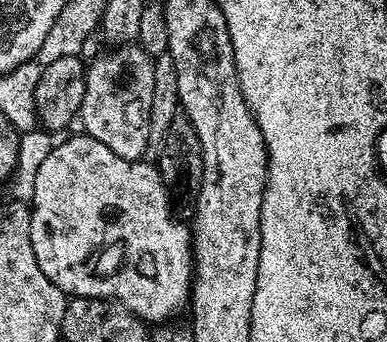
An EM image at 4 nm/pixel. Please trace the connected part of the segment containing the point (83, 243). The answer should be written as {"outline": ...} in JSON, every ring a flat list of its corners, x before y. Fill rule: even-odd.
{"outline":[[84,135,78,137,66,136,47,155,47,160,40,165,38,173,35,174,35,195,31,202,29,218,31,219,31,251,35,251,35,263,39,263,39,271,55,283,70,298,74,297,104,297,110,301,118,301,123,307,127,307,136,317,146,323,165,323,173,317,181,308,188,306,191,301,191,290,193,287,193,238,188,224,173,218,174,206,169,199,169,192,161,178,161,170,156,164,142,159,132,161,123,159,123,155,115,155,111,147,99,143,99,139,91,139]]}

